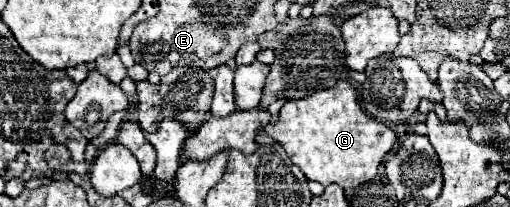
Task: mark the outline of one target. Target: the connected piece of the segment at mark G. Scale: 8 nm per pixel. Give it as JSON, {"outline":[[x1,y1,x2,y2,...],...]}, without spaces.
{"outline":[[338,81,330,89,314,91,306,99,286,101,284,107,280,109,278,121,266,125,264,133,270,135,276,143,280,143,284,147,284,151,290,157,290,161,300,167,300,171,306,175,306,179,318,181,324,187,330,185,330,183,336,183,342,189,354,189,354,187,370,181,376,175,378,165,394,149,394,143,396,143,396,135,394,135,394,131,388,125,378,123,376,119,368,117,360,109,356,89,350,83,346,83,346,81]]}

